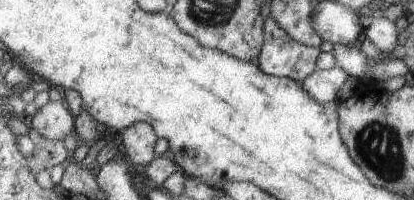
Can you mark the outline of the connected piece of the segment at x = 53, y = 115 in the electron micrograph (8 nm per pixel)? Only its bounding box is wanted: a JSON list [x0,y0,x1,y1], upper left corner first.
[28,99,76,141]

